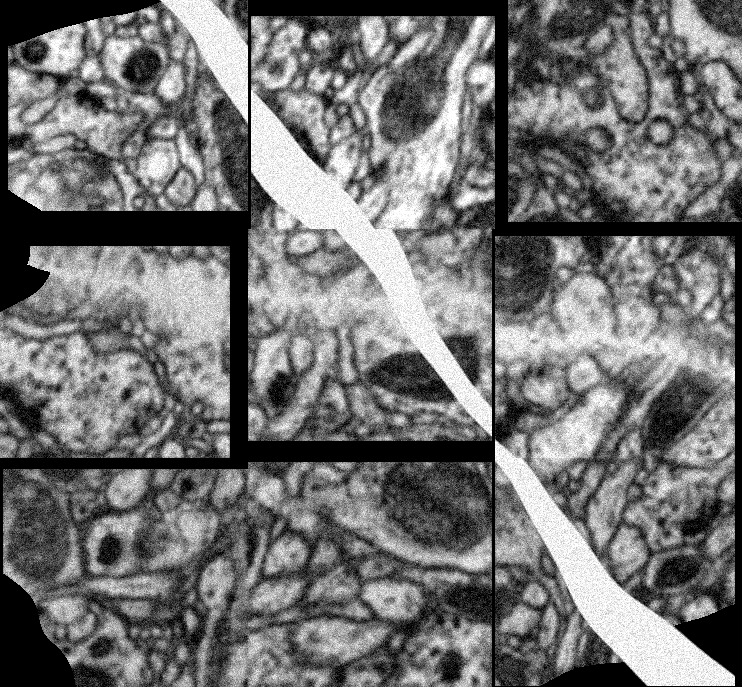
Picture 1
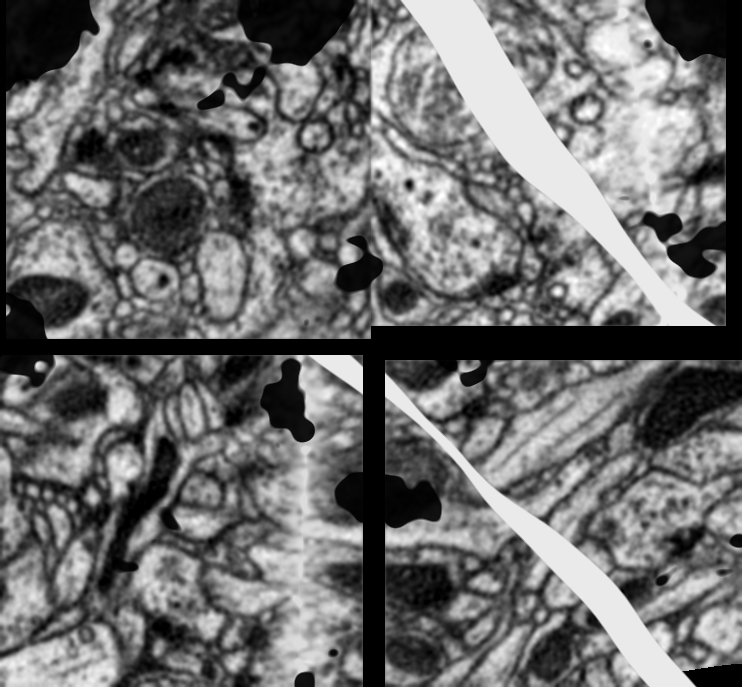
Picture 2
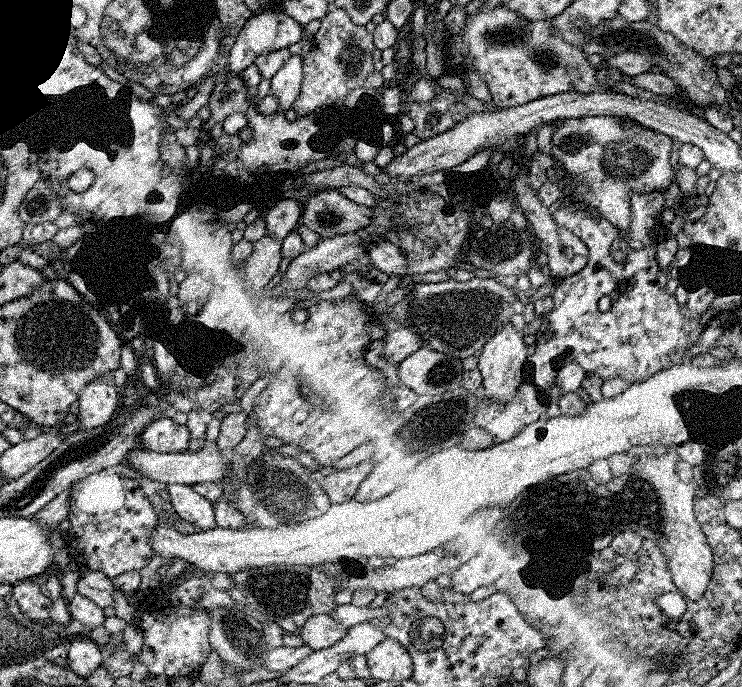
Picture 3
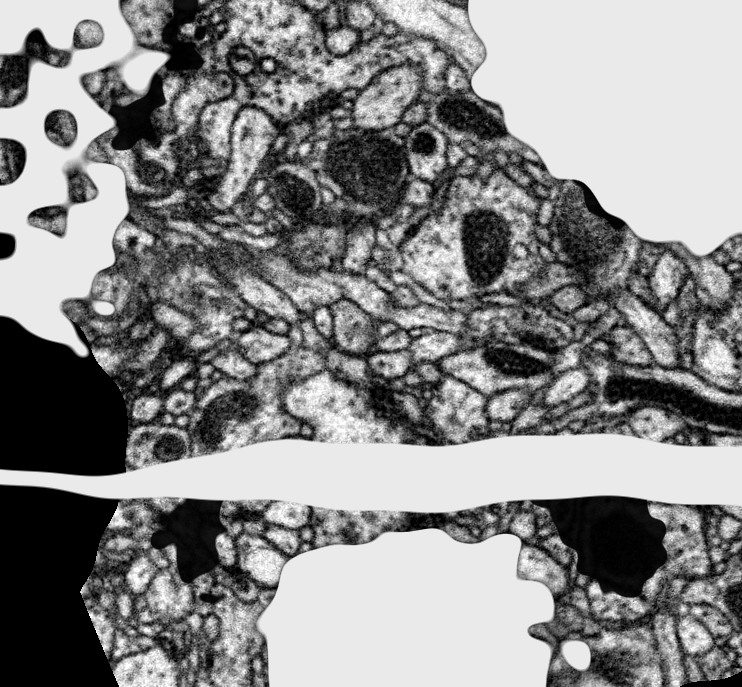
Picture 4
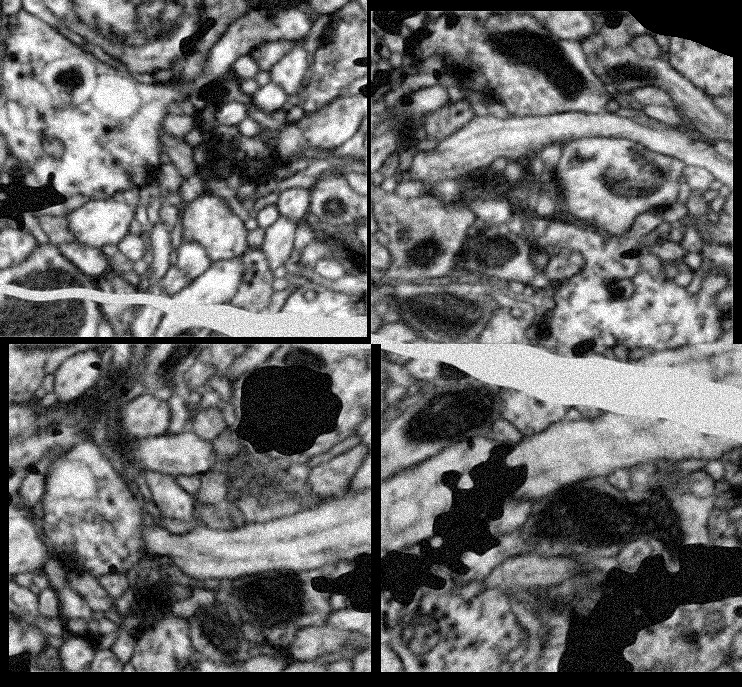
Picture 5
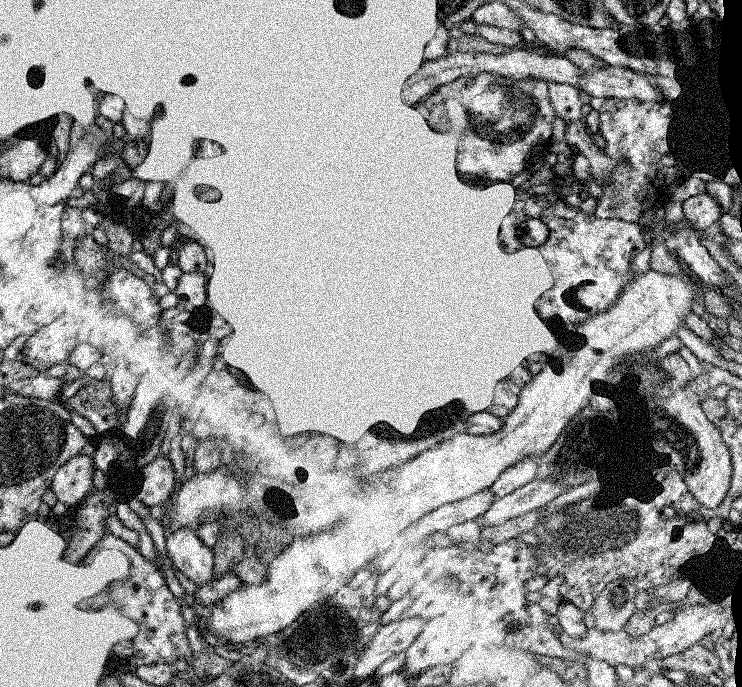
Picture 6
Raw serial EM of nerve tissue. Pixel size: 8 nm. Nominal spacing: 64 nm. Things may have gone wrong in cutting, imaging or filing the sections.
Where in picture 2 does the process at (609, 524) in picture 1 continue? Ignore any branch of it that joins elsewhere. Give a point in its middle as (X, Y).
(567, 523)

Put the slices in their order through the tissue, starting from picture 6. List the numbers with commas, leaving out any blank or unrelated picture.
6, 5, 3, 4, 2, 1

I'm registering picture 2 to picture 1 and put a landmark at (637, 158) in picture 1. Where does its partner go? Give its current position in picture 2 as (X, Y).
(285, 152)

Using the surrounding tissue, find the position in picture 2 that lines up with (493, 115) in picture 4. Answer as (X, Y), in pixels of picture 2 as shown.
(537, 396)

